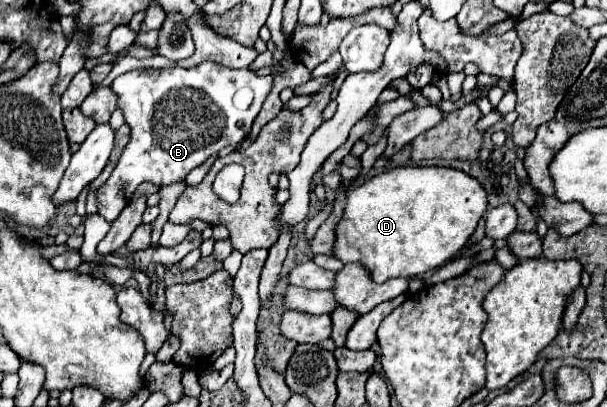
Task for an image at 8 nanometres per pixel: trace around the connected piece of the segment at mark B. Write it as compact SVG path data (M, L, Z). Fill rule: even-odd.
M205 60L193 68L161 68L161 70L131 70L117 76L111 84L111 90L117 94L117 108L125 116L125 124L129 124L131 138L111 172L109 180L97 190L97 210L107 220L113 222L127 206L139 184L151 182L155 186L167 186L183 180L193 168L203 164L209 156L217 154L225 146L239 144L251 130L255 116L261 110L263 100L267 98L273 86L273 76L257 76L255 72L241 68L233 70L221 66L217 62Z

